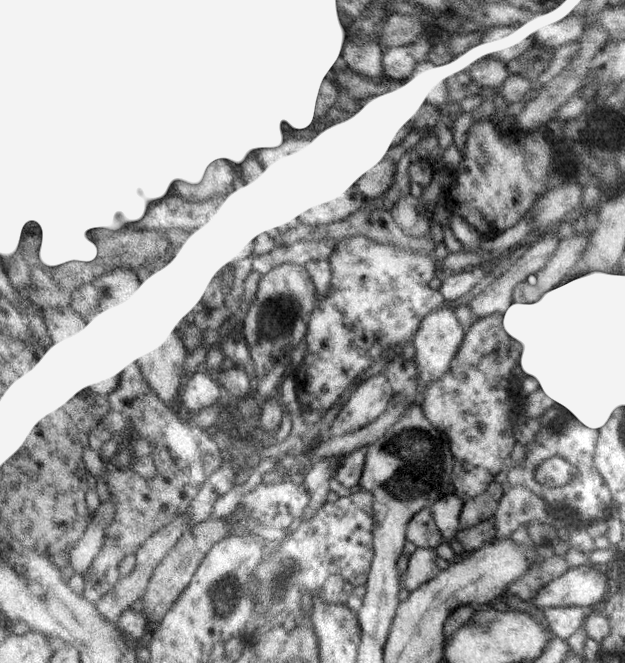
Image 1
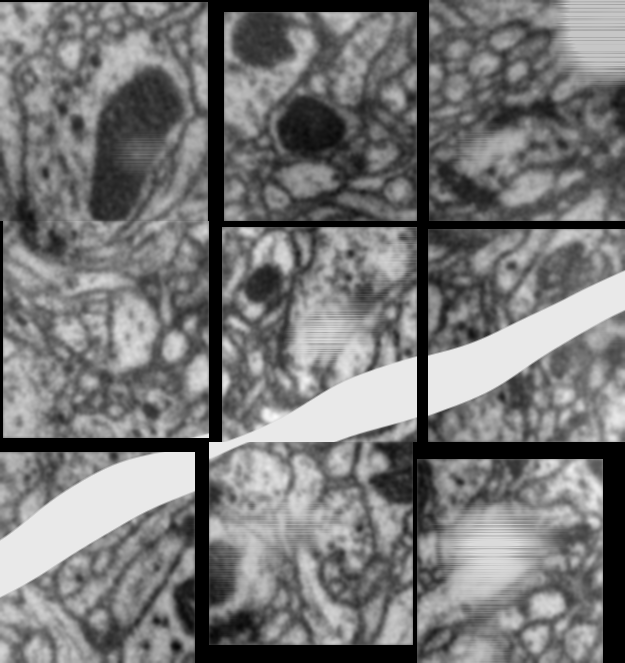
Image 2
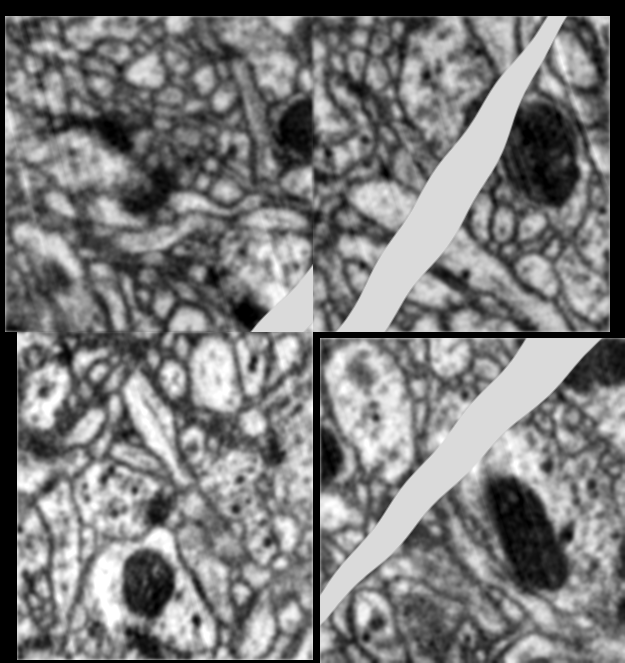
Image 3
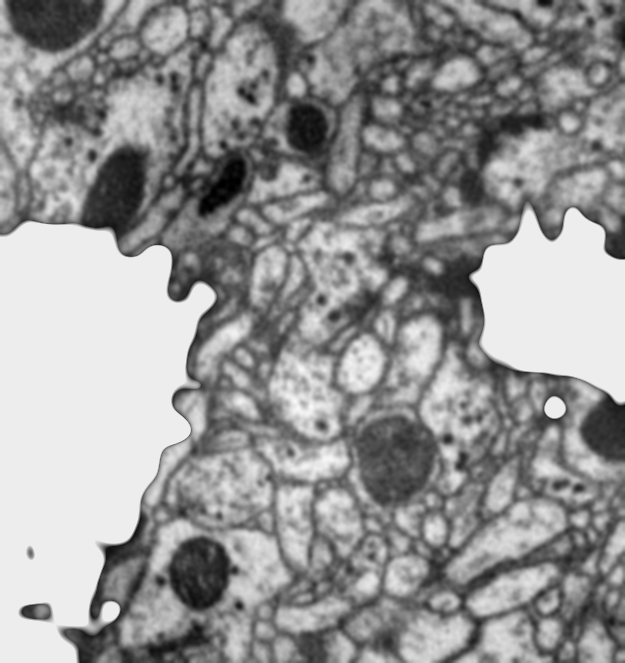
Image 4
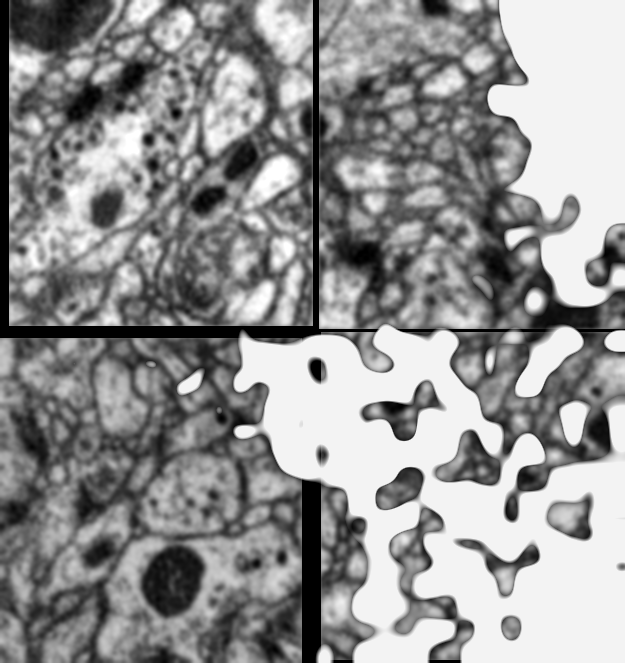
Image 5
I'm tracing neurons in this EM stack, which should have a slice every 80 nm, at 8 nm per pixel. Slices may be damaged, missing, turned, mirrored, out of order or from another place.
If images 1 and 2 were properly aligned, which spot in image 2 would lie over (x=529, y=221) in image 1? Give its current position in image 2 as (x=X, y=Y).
(x=520, y=187)

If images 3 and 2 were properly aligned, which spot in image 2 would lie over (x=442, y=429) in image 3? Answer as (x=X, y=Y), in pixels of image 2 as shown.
(x=157, y=73)

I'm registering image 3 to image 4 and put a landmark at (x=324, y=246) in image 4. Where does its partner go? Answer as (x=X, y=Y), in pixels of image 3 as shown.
(x=291, y=251)

